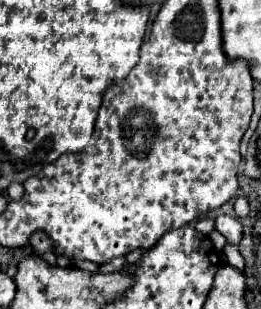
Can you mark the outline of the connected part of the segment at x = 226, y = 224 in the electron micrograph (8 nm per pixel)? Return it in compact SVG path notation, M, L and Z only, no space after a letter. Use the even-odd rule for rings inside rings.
M230 215L216 217L216 231L220 231L226 237L226 241L232 245L240 243L240 239L242 239L242 223Z

